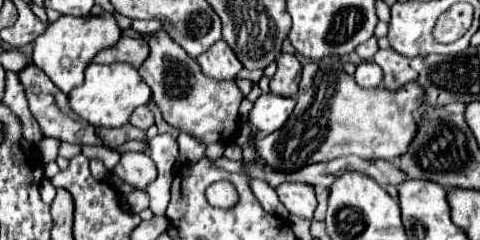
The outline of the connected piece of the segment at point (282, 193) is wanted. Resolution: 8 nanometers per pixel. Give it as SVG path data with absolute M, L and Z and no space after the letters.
M282 183L276 187L276 193L292 215L312 219L312 213L318 205L314 187L310 187L306 183Z

